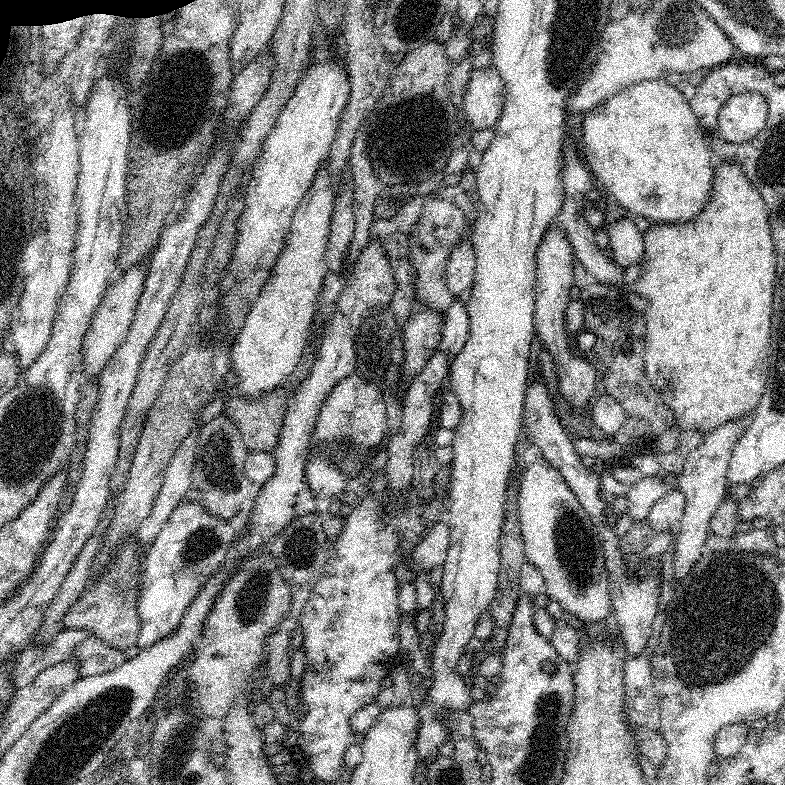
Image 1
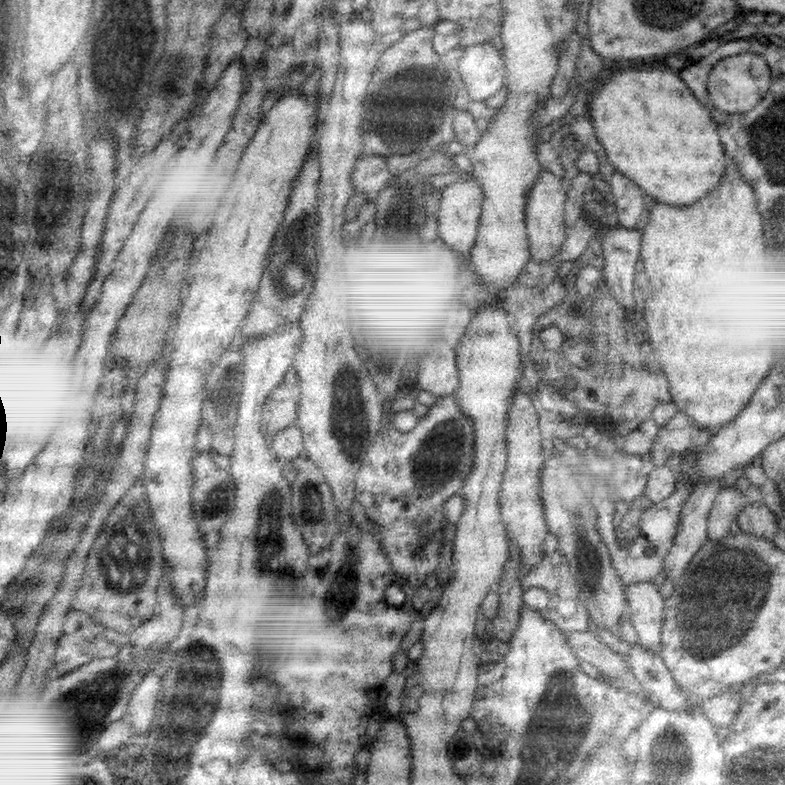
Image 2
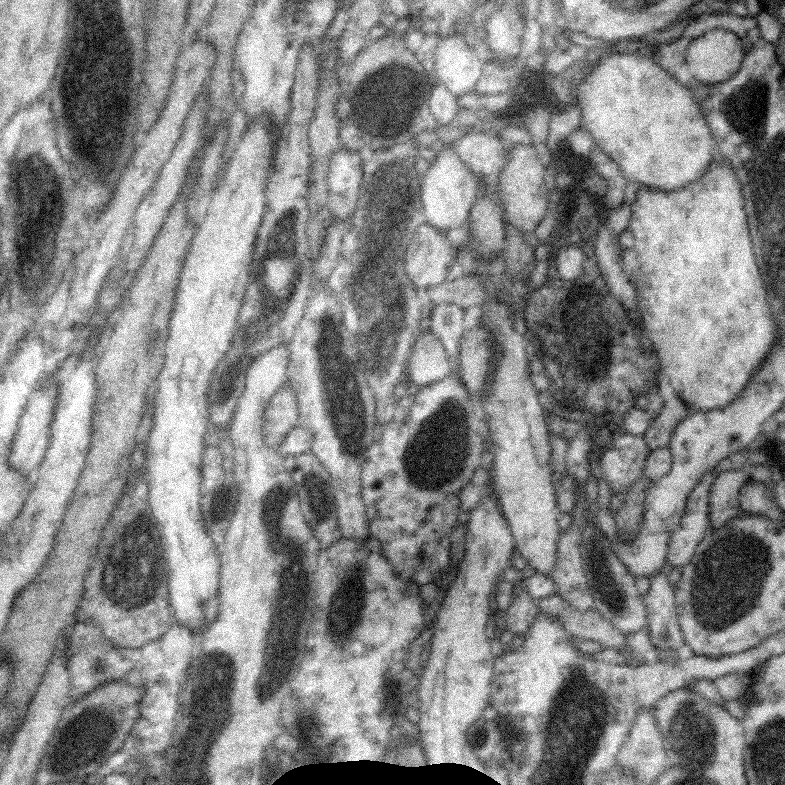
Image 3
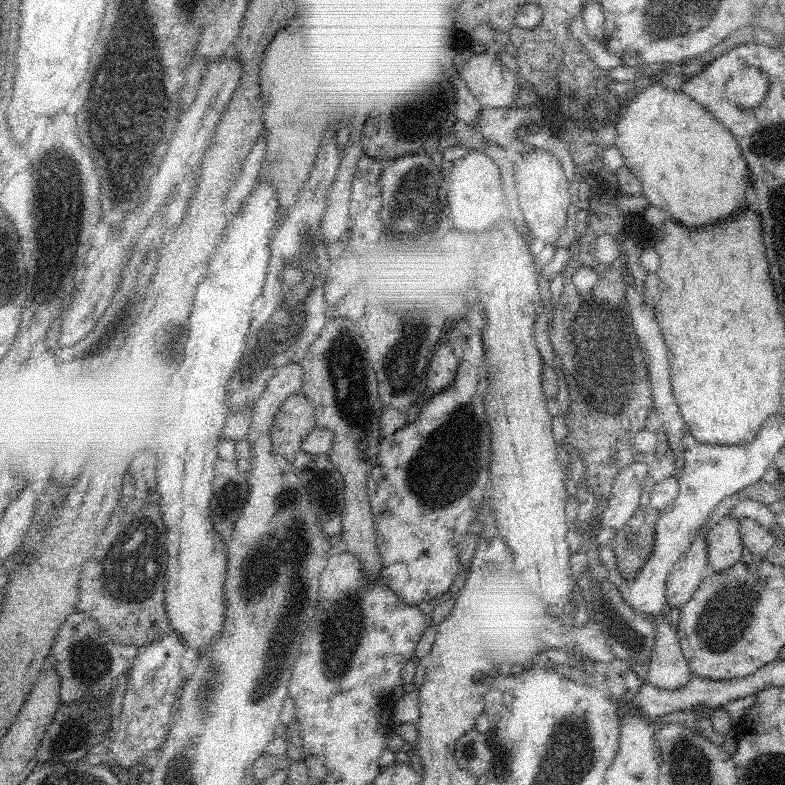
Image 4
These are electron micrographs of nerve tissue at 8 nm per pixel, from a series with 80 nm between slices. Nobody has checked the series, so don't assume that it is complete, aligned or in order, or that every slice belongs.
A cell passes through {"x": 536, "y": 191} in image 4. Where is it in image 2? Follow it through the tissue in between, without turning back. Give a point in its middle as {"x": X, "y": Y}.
{"x": 546, "y": 227}

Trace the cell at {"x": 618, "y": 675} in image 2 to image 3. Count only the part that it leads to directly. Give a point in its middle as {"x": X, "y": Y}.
{"x": 592, "y": 626}

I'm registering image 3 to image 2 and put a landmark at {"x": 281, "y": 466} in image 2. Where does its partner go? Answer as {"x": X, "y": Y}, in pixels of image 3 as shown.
{"x": 282, "y": 469}

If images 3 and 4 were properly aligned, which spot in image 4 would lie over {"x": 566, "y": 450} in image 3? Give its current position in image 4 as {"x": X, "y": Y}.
{"x": 575, "y": 472}

